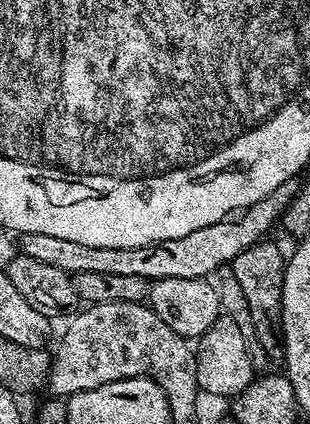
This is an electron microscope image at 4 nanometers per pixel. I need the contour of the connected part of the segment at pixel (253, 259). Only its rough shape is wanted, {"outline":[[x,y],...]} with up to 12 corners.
{"outline":[[269,240],[230,263],[260,346],[284,360],[286,254]]}

